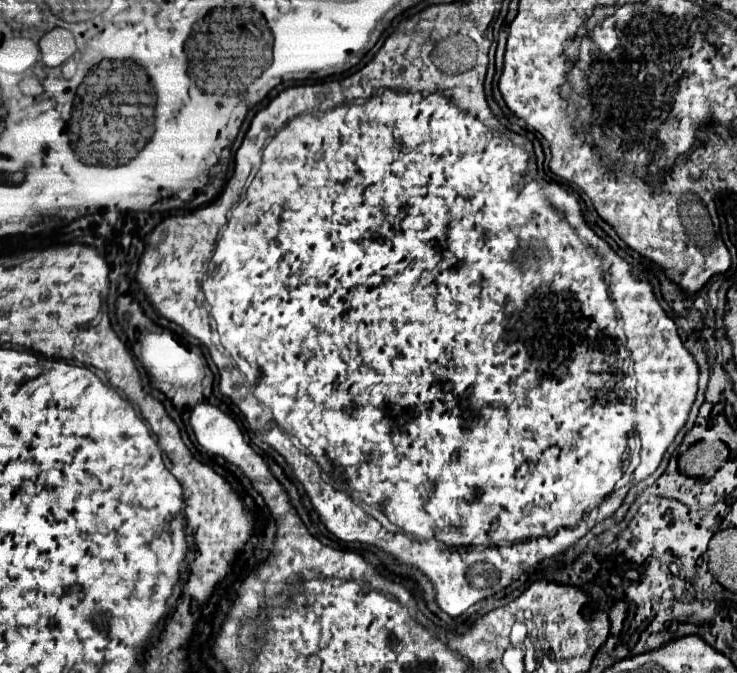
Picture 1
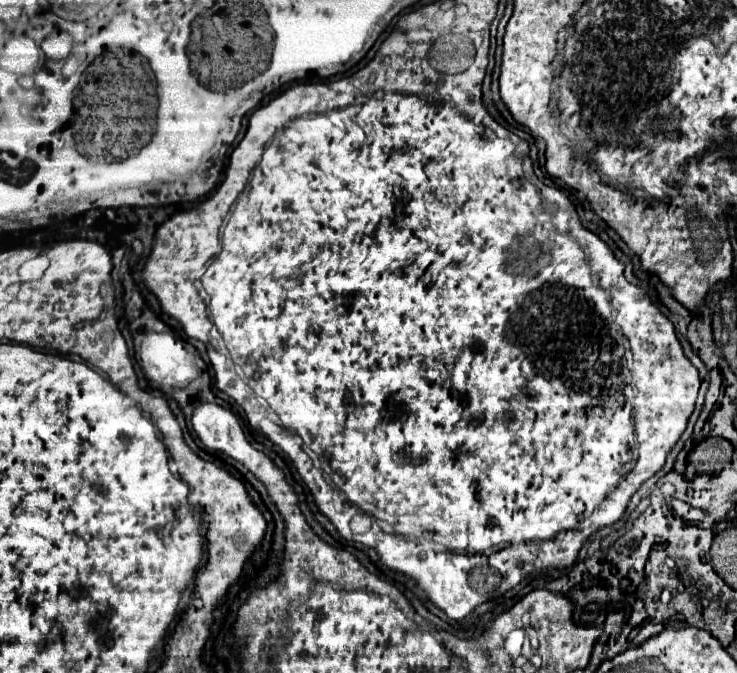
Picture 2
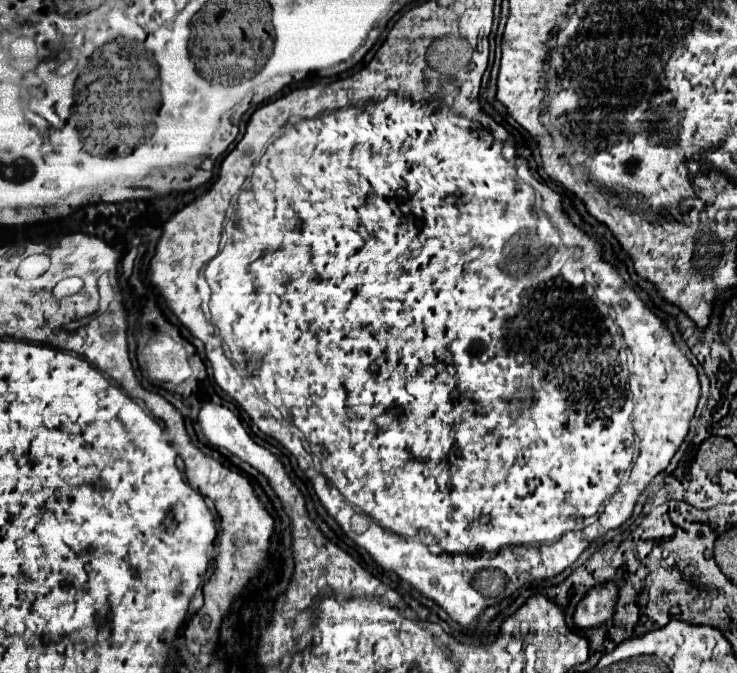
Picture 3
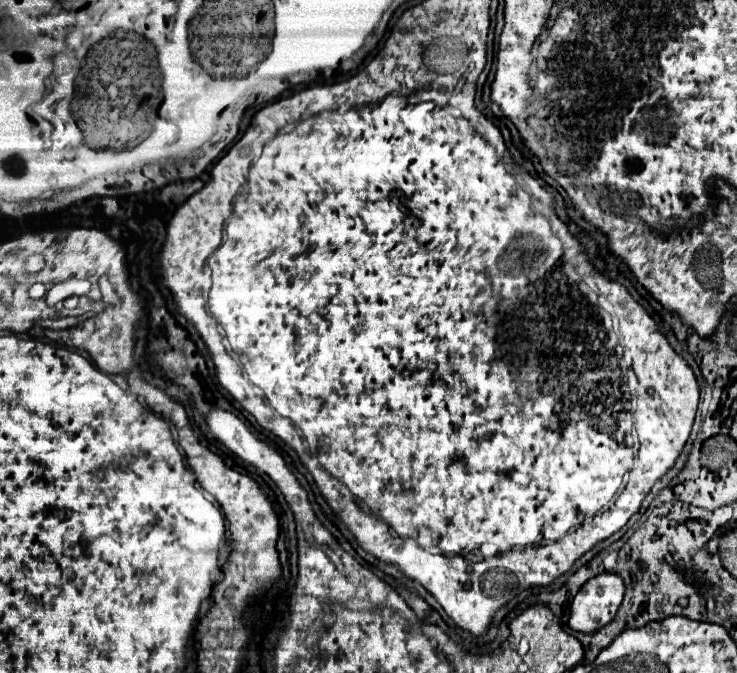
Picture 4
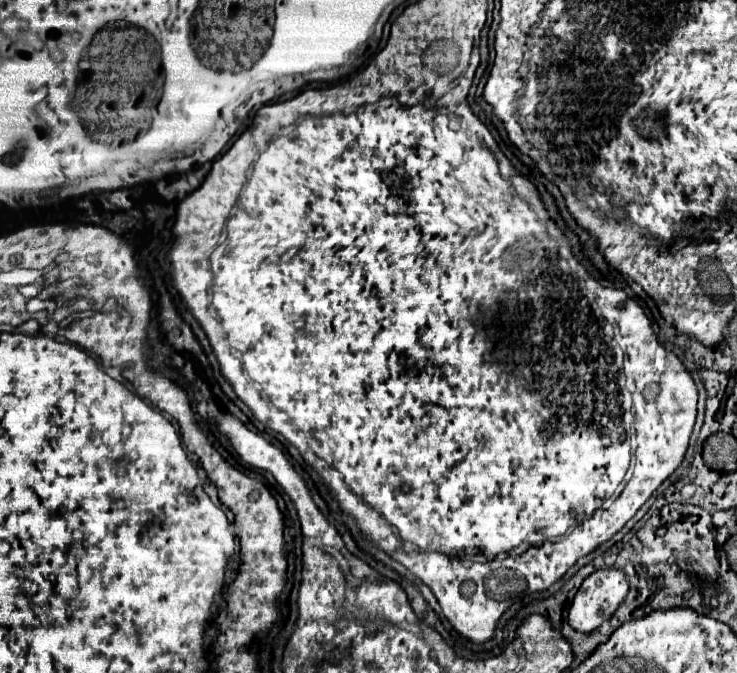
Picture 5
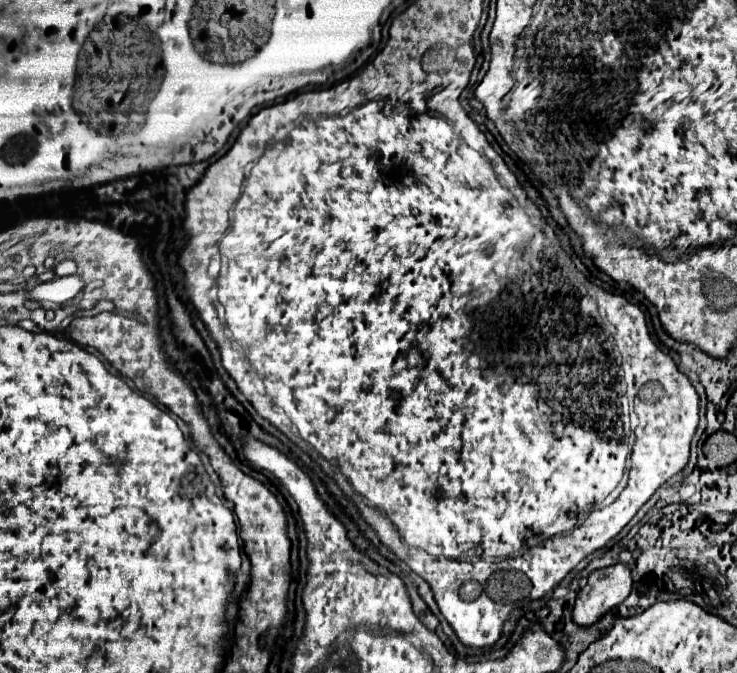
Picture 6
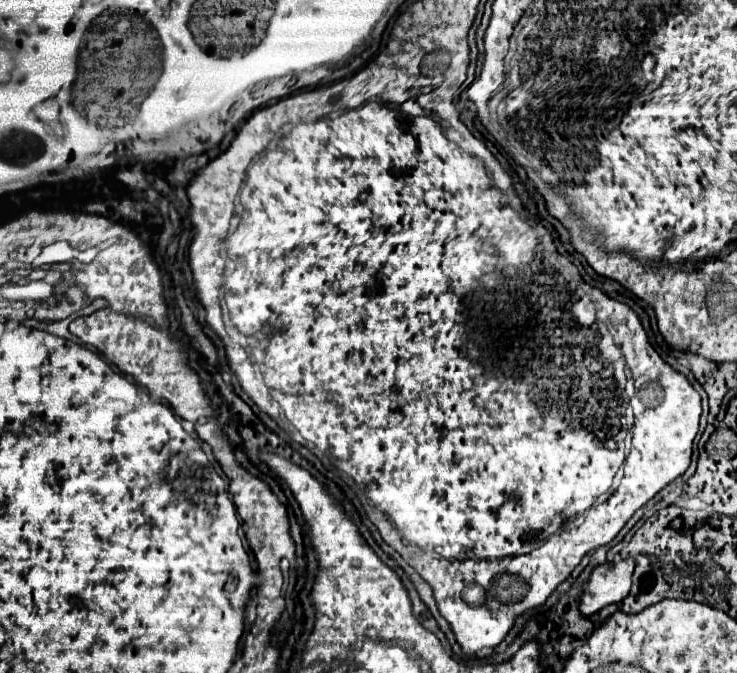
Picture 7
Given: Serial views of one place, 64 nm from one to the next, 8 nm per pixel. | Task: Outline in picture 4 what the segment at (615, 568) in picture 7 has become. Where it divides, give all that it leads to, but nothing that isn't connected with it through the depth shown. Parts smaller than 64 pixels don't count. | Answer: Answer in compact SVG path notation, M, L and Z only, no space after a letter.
M604 572L590 578L570 606L568 626L576 632L596 632L606 626L622 604L626 586L620 574Z

